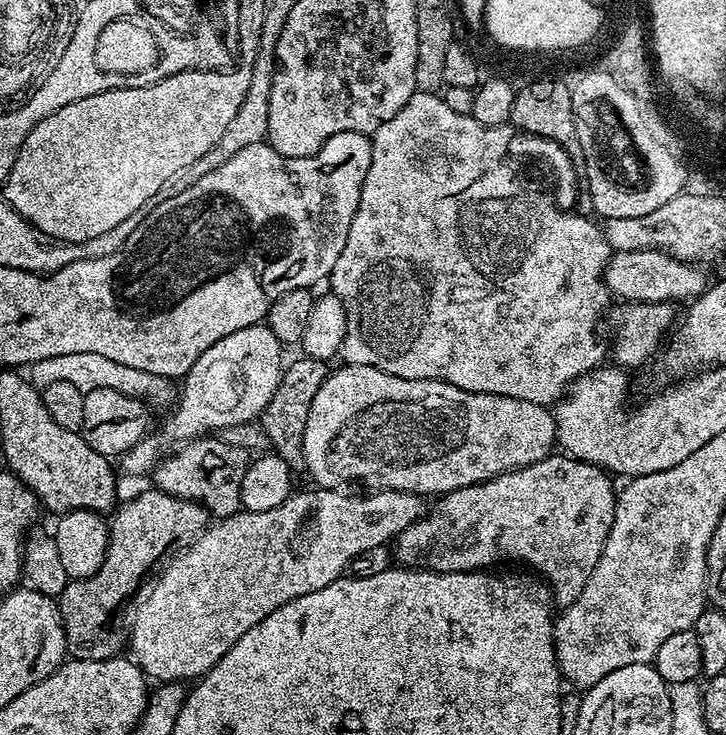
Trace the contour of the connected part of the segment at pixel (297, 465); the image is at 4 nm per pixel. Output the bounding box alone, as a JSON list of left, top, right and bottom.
[258,358,329,473]

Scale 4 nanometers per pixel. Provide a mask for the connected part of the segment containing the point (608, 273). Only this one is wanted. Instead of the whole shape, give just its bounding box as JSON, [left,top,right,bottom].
[604,248,708,303]

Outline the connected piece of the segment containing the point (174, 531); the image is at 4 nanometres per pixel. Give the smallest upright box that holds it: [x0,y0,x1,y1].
[58,486,210,660]

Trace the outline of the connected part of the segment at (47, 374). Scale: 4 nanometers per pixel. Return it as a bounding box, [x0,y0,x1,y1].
[30,354,178,409]

